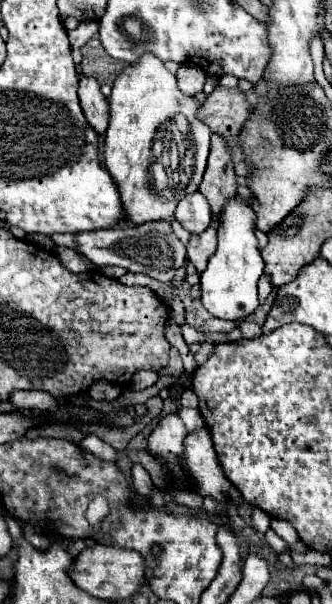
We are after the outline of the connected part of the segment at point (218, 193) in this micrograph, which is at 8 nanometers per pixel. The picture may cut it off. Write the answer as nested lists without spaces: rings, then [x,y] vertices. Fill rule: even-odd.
[[[212,135],[208,165],[198,191],[208,199],[214,221],[218,221],[220,211],[236,193],[236,175],[230,157],[230,147],[226,145],[226,139],[220,135]]]

